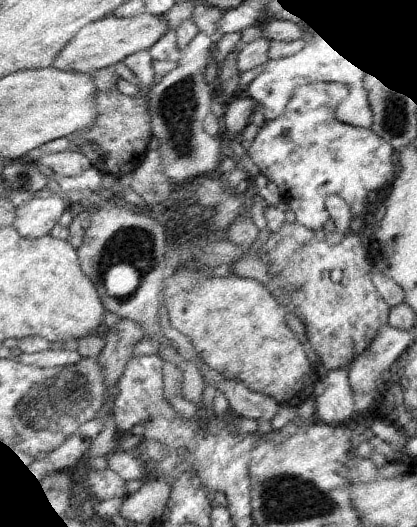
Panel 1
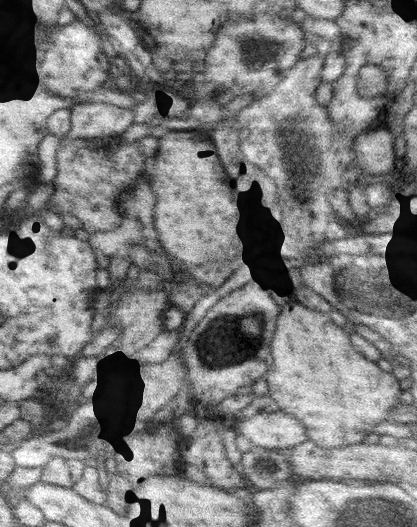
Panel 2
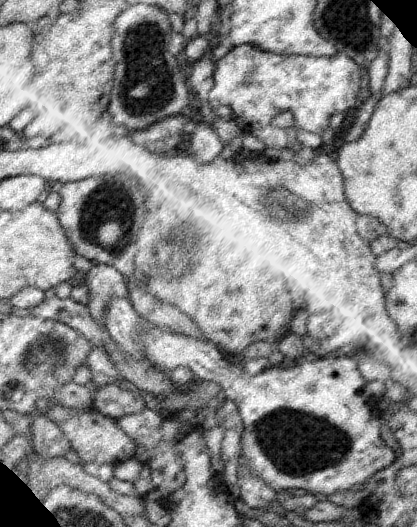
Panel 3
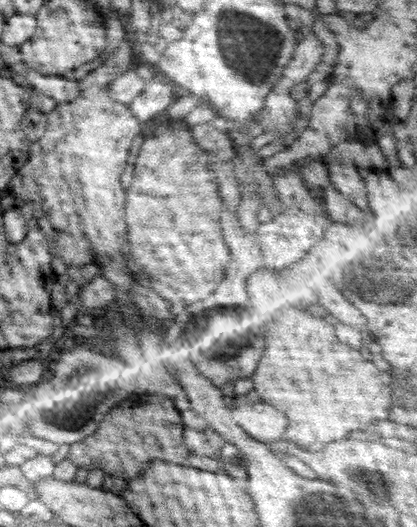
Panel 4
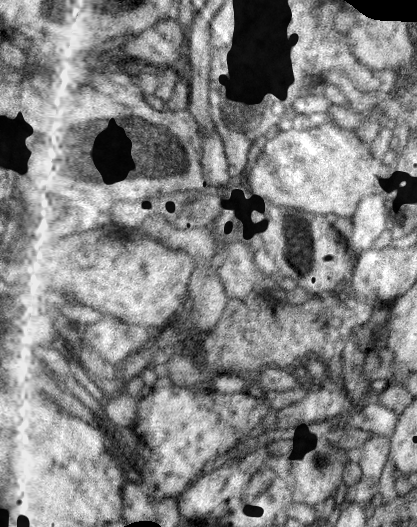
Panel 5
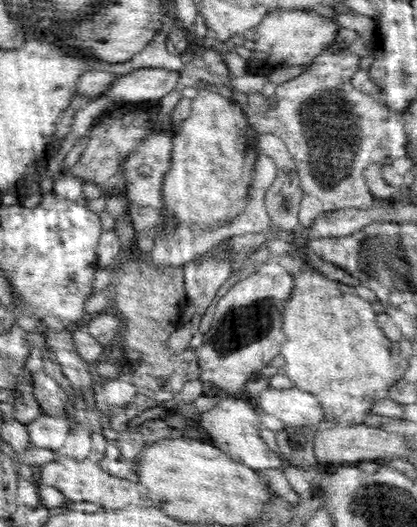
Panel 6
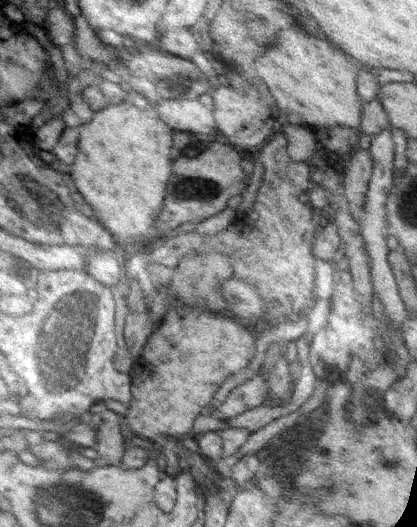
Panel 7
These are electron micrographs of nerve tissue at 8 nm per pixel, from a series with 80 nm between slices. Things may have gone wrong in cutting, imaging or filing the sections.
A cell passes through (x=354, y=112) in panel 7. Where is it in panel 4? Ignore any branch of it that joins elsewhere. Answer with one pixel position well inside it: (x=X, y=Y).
(x=201, y=510)

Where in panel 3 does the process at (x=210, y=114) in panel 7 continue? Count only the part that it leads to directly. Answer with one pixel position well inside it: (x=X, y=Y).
(x=16, y=192)

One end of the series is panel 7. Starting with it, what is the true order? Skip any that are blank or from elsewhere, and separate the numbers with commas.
7, 5, 6, 2, 1, 4, 3

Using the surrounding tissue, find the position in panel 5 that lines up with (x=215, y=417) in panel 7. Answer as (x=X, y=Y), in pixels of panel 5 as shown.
(x=70, y=317)

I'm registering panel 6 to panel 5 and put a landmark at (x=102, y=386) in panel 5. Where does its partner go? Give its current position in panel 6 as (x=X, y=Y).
(x=87, y=155)

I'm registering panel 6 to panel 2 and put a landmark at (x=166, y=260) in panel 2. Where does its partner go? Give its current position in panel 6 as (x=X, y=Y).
(x=178, y=236)

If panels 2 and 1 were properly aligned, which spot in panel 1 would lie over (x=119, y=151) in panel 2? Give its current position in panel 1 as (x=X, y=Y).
(x=342, y=339)

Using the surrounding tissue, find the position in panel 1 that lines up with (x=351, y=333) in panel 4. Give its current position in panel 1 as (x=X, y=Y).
(x=37, y=348)

